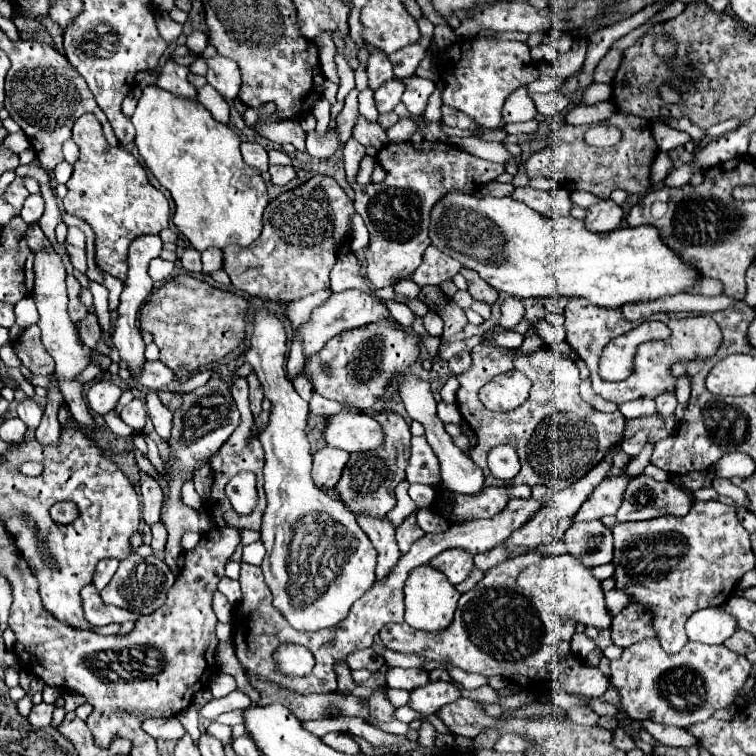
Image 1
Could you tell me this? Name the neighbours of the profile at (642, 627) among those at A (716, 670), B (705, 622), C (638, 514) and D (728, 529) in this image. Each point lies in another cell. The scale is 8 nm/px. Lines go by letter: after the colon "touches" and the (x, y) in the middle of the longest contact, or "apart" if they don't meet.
A: touches (639, 640)
B: apart
C: apart
D: touches (647, 613)

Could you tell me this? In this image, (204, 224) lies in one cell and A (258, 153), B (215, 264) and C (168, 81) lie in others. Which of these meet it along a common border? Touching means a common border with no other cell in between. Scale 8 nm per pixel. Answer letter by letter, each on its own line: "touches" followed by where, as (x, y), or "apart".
A: touches (245, 162)
B: touches (212, 246)
C: touches (173, 92)

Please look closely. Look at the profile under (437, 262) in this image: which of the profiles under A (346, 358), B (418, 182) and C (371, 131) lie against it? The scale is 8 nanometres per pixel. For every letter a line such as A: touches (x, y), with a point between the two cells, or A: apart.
A: apart
B: touches (419, 264)
C: apart

